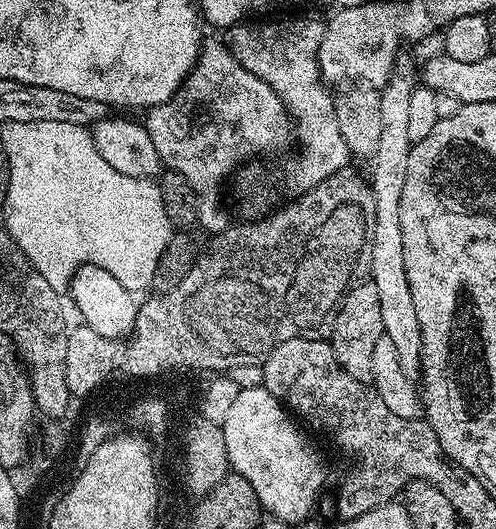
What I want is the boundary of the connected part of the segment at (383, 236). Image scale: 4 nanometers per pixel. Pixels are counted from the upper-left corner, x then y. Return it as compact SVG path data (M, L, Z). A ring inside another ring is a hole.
M406 57L396 62L387 84L381 89L381 141L373 156L371 167L371 192L375 195L375 224L373 225L373 261L369 282L377 285L381 300L383 334L393 341L401 369L412 377L421 371L421 321L417 321L417 309L413 305L413 289L409 289L409 277L405 273L405 248L401 241L401 189L405 189L405 173L409 169L409 129L405 129L409 118L409 97L417 85L417 67Z

